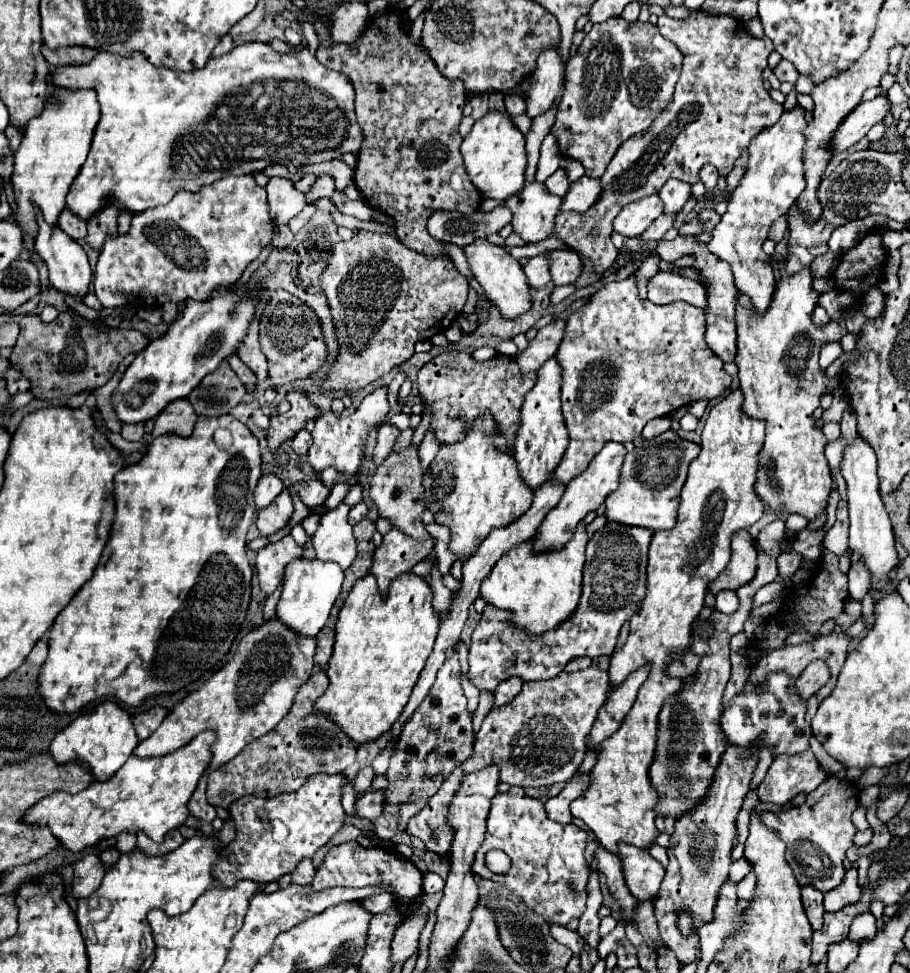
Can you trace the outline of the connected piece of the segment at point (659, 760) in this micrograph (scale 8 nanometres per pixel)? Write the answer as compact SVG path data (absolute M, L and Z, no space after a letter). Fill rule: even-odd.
M741 586L737 590L739 608L729 616L715 610L709 616L709 622L713 622L713 634L707 640L691 638L689 650L693 650L693 654L701 658L697 670L693 672L695 682L691 684L691 688L673 694L673 698L665 698L665 706L659 712L657 748L655 758L649 766L649 780L659 796L655 812L663 818L671 816L677 820L681 818L681 814L693 810L693 806L697 806L701 798L705 798L709 782L713 782L713 774L719 766L721 754L727 748L719 726L719 716L723 712L723 690L731 674L729 640L733 634L743 632L743 624L753 608L755 592L757 590L747 590L747 586Z

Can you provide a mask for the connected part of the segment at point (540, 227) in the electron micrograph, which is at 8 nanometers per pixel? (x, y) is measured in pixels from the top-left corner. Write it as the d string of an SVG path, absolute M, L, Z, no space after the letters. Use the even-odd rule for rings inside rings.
M527 182L519 194L505 200L505 206L513 212L513 232L527 244L537 244L553 234L561 198L549 194L541 182Z

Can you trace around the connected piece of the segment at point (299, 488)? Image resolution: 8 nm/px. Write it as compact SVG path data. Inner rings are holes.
M321 480L297 482L297 484L293 484L293 488L299 494L299 498L303 500L303 504L309 506L309 508L321 506L327 500L327 496L329 496L329 488Z

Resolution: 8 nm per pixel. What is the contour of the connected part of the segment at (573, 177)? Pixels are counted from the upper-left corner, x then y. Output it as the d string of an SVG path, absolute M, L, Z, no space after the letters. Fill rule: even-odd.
M563 157L559 166L566 170L570 183L577 181L585 174L583 165L571 158Z

